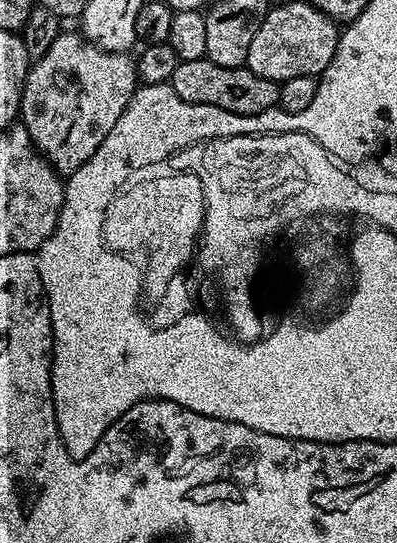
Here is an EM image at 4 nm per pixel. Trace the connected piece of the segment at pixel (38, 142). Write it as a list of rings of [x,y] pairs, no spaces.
[[[76,30],[73,31],[65,31],[62,35],[55,36],[50,41],[49,48],[38,59],[36,56],[35,62],[30,66],[29,74],[25,76],[25,88],[21,91],[21,109],[19,112],[20,122],[25,124],[34,147],[53,166],[54,171],[62,177],[73,175],[75,169],[79,169],[79,165],[83,165],[83,161],[87,161],[91,157],[91,153],[95,153],[95,149],[99,149],[99,145],[103,145],[103,137],[107,137],[107,133],[111,133],[111,128],[114,127],[115,121],[119,121],[123,109],[127,107],[131,101],[133,92],[139,86],[137,64],[128,54],[120,51],[104,51],[101,47],[97,46],[96,42],[86,39],[84,35],[78,33]]]

